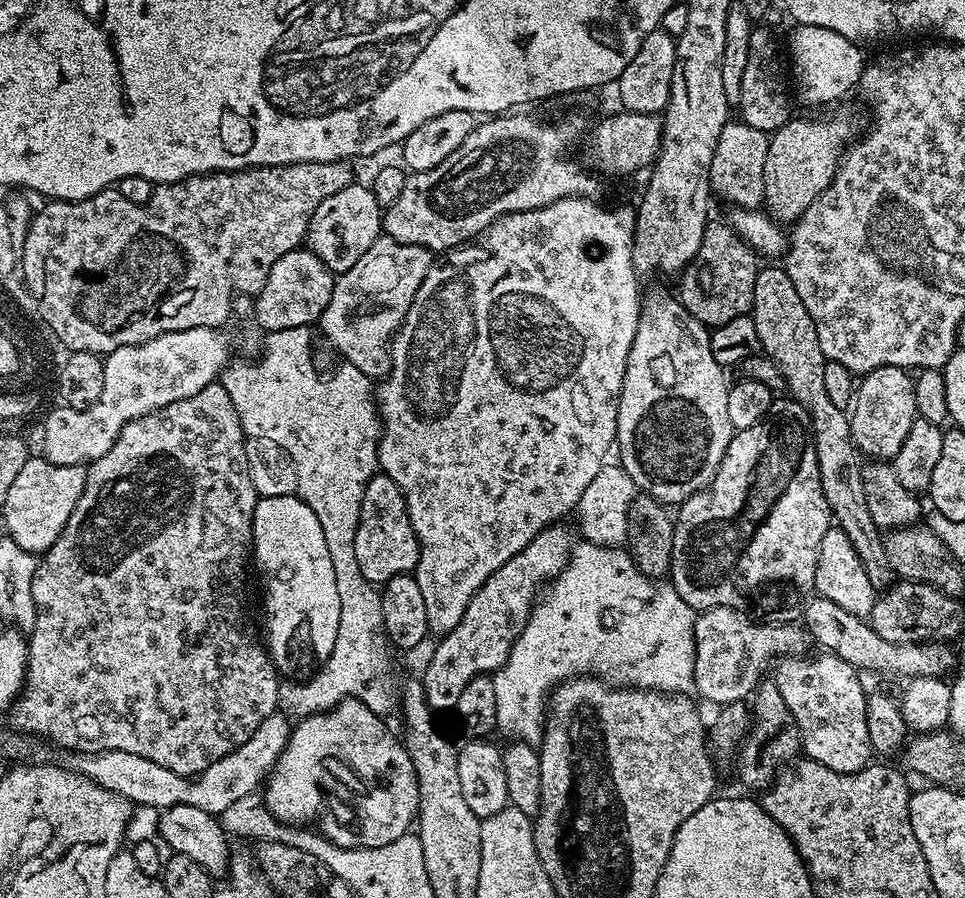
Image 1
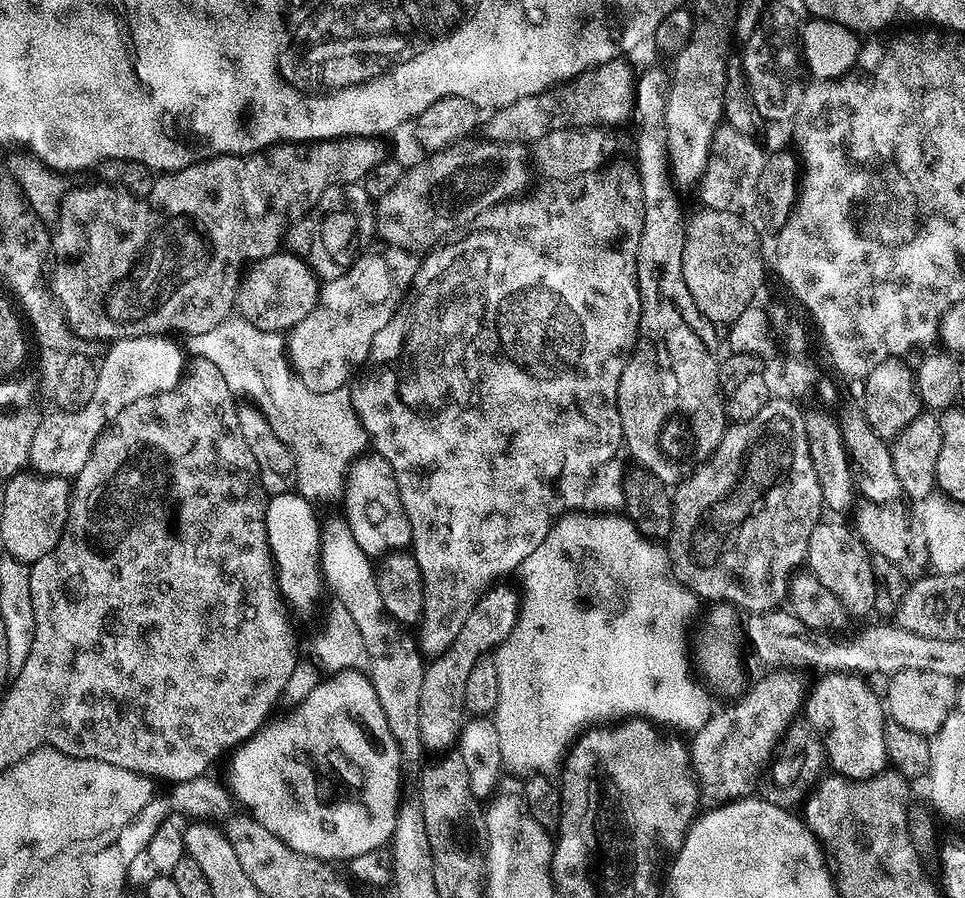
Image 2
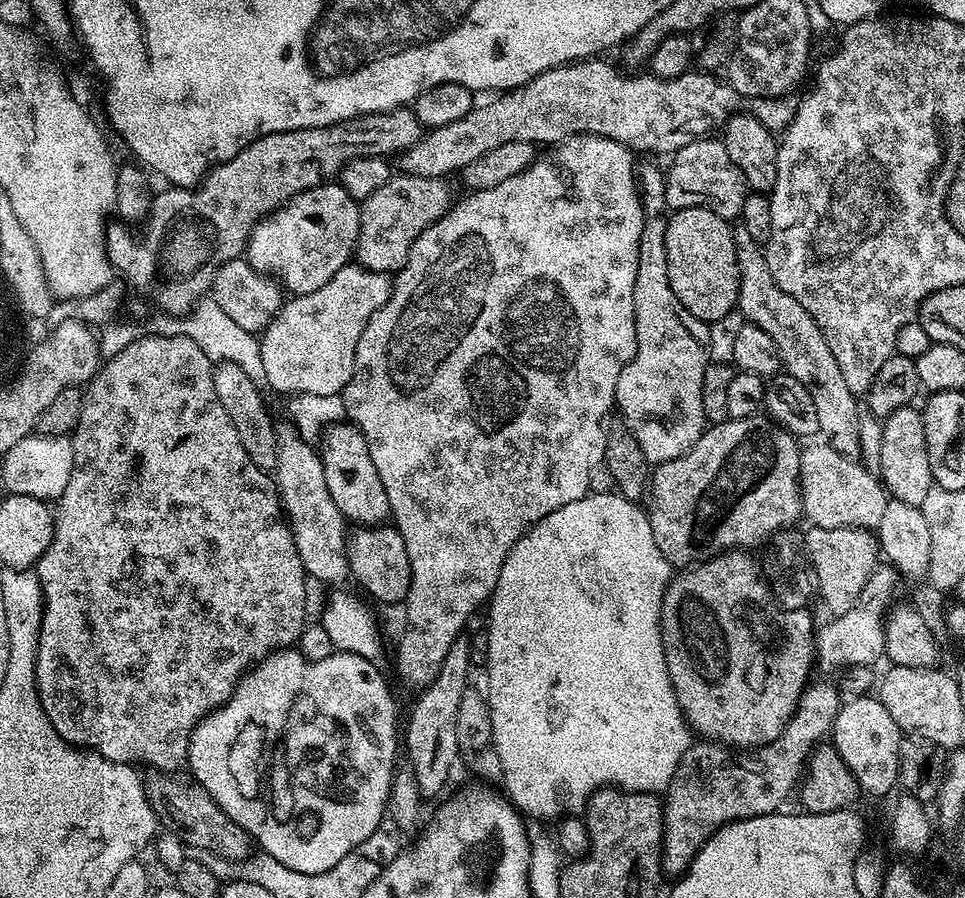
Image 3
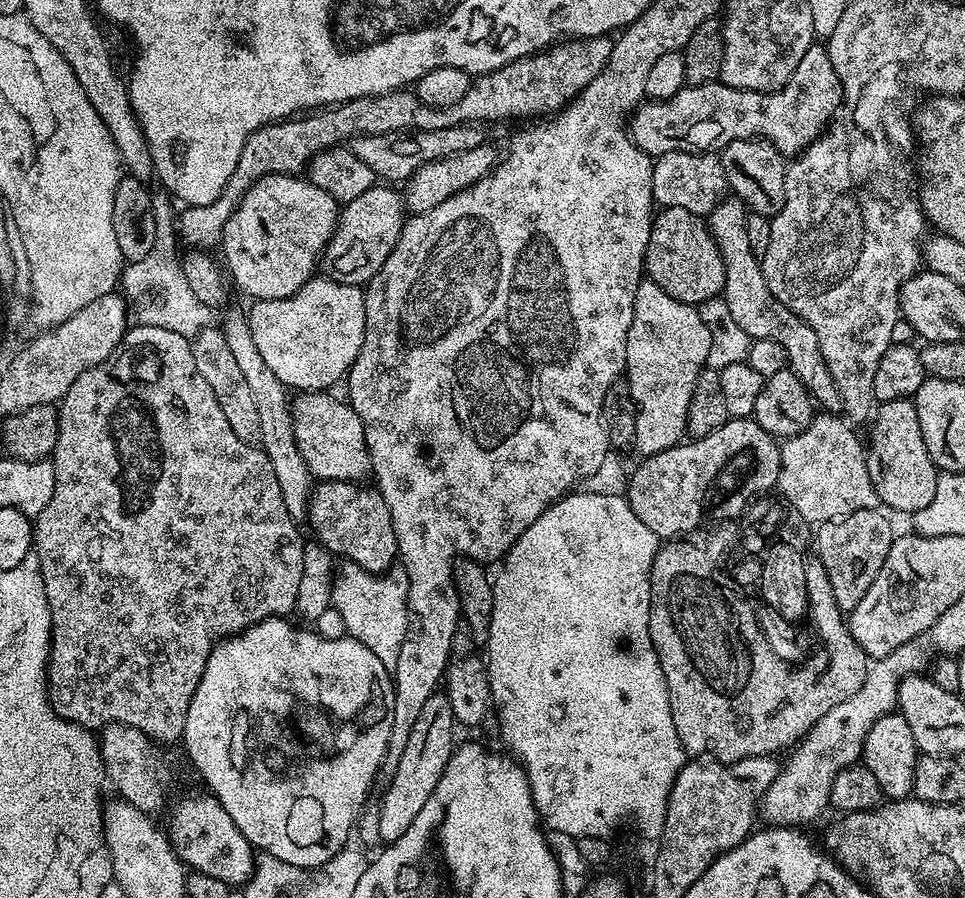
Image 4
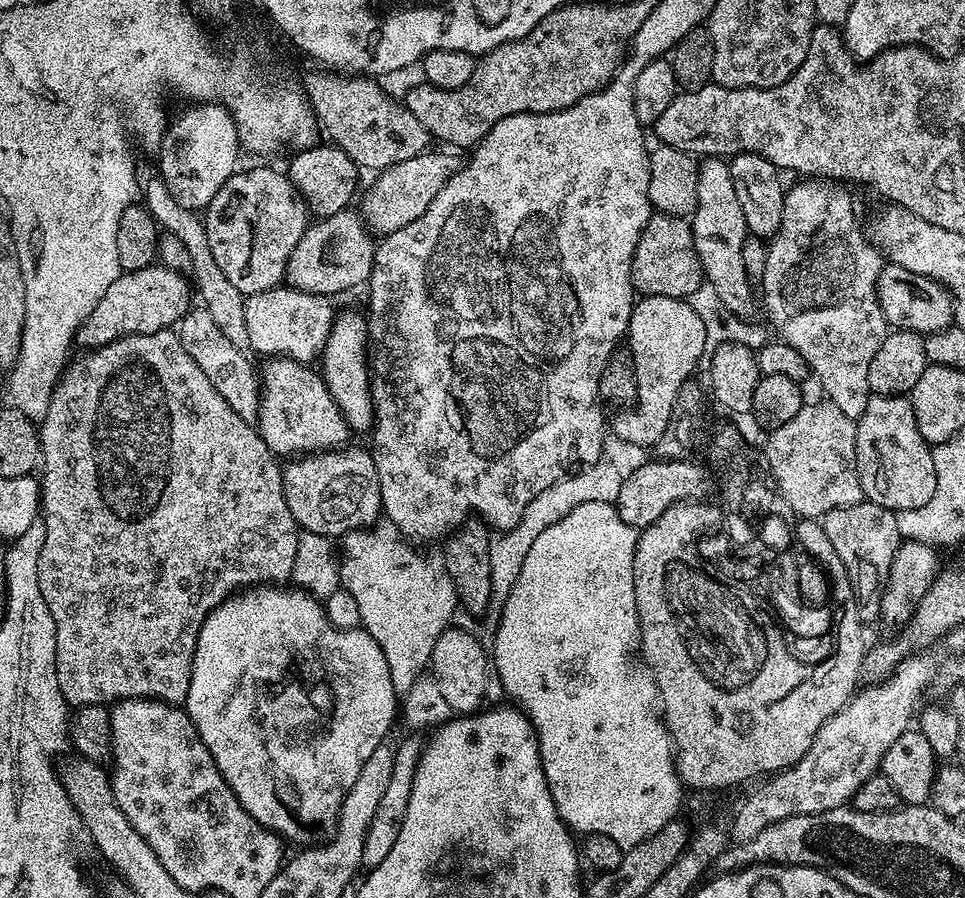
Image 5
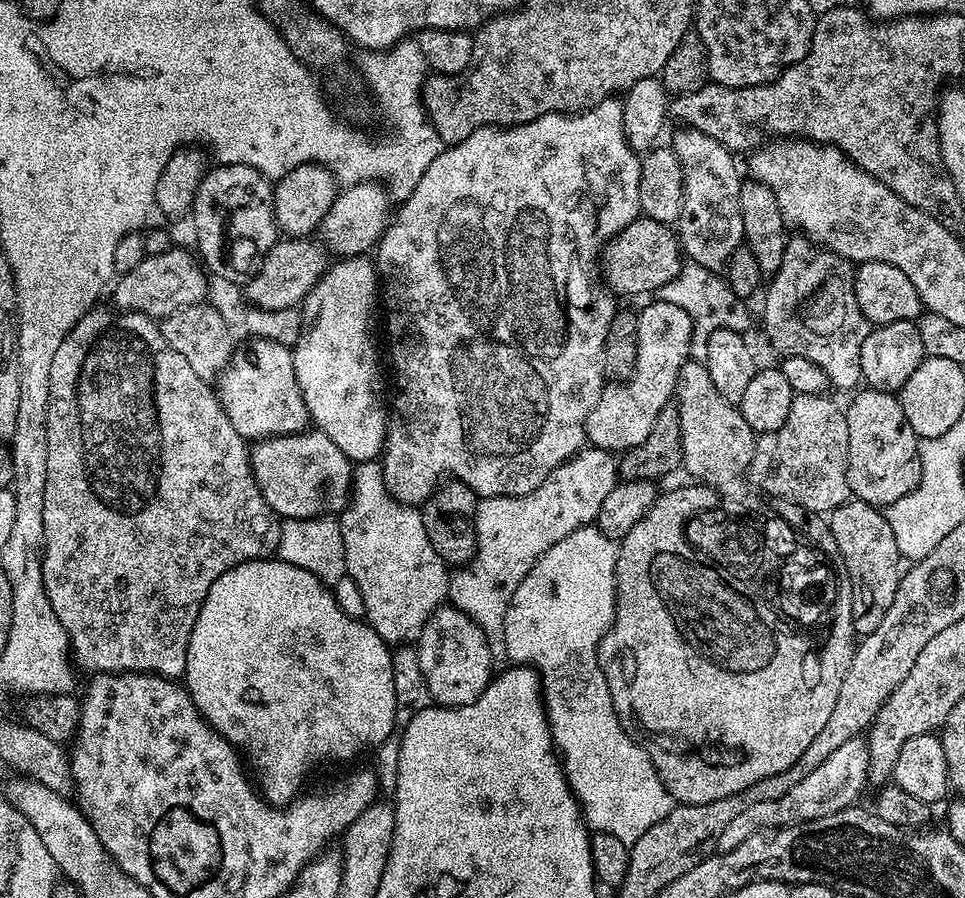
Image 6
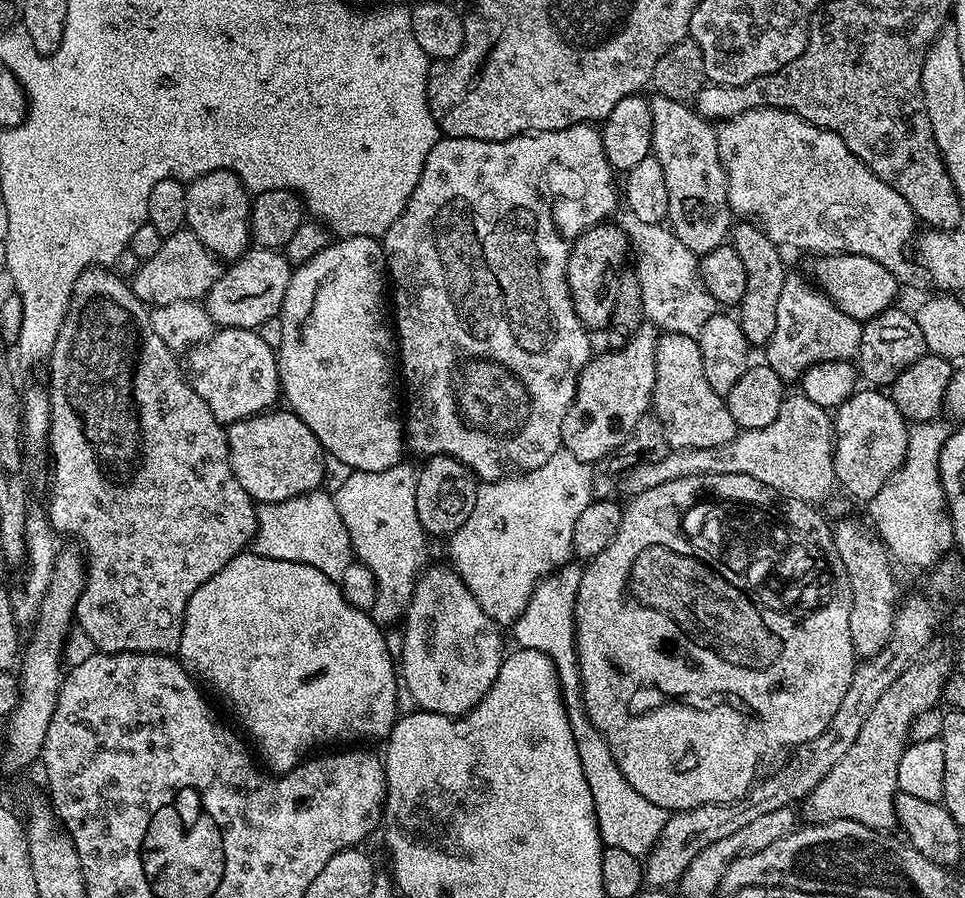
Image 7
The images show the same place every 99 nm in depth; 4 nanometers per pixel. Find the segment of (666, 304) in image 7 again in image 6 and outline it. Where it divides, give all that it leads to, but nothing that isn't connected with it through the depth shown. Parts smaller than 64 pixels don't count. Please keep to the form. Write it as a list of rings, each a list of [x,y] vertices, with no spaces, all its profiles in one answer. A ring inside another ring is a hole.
[[[691,262],[685,263],[676,278],[660,288],[658,294],[662,300],[671,302],[674,306],[684,310],[692,319],[692,340],[689,357],[696,362],[704,360],[706,342],[709,341],[709,336],[714,330],[728,329],[744,334],[747,333],[746,330],[752,324],[747,303],[733,294],[727,281],[708,268]]]

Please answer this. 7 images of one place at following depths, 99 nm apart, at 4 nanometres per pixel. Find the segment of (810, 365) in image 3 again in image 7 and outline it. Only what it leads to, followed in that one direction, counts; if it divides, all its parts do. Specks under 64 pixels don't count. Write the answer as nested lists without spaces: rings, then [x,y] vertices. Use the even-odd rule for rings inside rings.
[[[653,95],[652,155],[666,174],[670,194],[667,223],[670,229],[698,257],[722,246],[734,227],[734,213],[728,201],[726,170],[718,158],[715,127],[695,107],[673,98]]]

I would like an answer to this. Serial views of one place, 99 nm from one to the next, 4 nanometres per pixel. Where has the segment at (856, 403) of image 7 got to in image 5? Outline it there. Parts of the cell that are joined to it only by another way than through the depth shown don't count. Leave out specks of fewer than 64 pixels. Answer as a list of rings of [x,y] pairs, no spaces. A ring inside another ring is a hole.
[[[874,394],[866,402],[866,410],[862,410],[859,420],[856,421],[856,473],[864,491],[864,499],[869,500],[871,504],[889,508],[897,514],[907,514],[918,506],[926,506],[926,502],[934,498],[936,475],[932,448],[924,441],[918,430],[918,422],[914,418],[914,406],[907,395]]]

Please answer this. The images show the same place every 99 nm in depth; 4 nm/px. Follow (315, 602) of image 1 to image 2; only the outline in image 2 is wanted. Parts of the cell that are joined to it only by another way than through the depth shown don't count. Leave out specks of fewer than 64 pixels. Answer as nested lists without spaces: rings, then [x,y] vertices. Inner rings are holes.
[[[299,491],[283,492],[265,503],[266,534],[276,563],[276,576],[280,581],[281,595],[293,609],[308,608],[322,592],[320,572],[320,526],[312,510],[313,501]]]

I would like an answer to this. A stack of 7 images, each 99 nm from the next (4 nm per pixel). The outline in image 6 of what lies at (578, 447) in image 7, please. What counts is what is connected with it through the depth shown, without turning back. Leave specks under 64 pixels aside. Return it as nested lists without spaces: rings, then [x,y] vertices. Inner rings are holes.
[[[661,298],[653,299],[653,304],[648,304],[638,312],[638,362],[632,377],[626,382],[612,382],[605,387],[600,395],[600,400],[590,410],[590,414],[584,420],[584,435],[587,443],[593,448],[601,448],[611,454],[623,454],[628,449],[646,442],[646,438],[652,432],[654,422],[663,408],[669,407],[673,399],[676,383],[680,380],[682,366],[689,363],[691,350],[693,321],[678,306]]]

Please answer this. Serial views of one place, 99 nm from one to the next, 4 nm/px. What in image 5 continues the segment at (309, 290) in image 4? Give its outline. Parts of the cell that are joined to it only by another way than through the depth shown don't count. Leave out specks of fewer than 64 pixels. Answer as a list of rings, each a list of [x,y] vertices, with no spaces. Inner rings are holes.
[[[277,286],[270,290],[262,290],[253,296],[245,296],[244,313],[246,314],[246,338],[251,351],[261,352],[261,357],[285,356],[290,360],[297,360],[299,364],[311,365],[324,349],[328,331],[332,328],[334,311],[333,301],[327,296],[315,296],[299,292],[296,288]]]

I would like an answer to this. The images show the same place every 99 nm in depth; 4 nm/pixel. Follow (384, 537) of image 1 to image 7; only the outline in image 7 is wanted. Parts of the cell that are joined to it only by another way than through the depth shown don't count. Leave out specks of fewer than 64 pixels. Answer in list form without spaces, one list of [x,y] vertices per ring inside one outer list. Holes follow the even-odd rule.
[[[220,328],[213,331],[211,338],[189,348],[186,353],[186,379],[192,389],[210,406],[210,414],[225,426],[245,420],[248,416],[257,416],[259,412],[267,412],[277,399],[281,399],[280,362],[277,349],[272,348],[260,337],[259,331],[250,328]]]

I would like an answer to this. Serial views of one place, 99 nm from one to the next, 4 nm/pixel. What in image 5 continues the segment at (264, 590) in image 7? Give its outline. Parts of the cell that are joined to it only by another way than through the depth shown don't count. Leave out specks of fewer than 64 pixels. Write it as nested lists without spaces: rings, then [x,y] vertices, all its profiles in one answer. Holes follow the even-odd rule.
[[[253,586],[229,596],[208,615],[206,622],[202,622],[202,630],[198,634],[194,650],[186,711],[198,730],[200,741],[212,755],[222,778],[226,780],[246,814],[250,814],[250,818],[254,818],[263,828],[275,832],[285,841],[312,842],[331,833],[336,827],[336,816],[340,812],[345,792],[350,786],[354,786],[354,778],[358,778],[358,770],[362,770],[366,758],[370,758],[370,754],[374,754],[374,750],[385,743],[387,736],[384,735],[391,730],[392,719],[397,719],[398,695],[392,685],[390,666],[382,654],[382,648],[362,627],[335,628],[325,616],[323,603],[295,586]]]

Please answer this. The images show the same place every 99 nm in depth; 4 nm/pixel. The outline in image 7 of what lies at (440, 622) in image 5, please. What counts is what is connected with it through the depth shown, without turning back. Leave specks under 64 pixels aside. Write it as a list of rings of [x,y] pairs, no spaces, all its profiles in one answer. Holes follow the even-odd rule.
[[[408,462],[390,470],[352,470],[334,492],[339,517],[350,534],[353,555],[371,570],[376,581],[377,596],[370,614],[382,626],[397,623],[407,613],[416,581],[428,562],[428,535],[416,510],[417,473]]]

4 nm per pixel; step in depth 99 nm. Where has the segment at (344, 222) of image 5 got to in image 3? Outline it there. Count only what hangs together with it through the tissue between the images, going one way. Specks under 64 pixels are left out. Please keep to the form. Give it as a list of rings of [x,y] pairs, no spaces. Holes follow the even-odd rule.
[[[396,174],[386,182],[386,186],[374,190],[374,194],[360,204],[360,233],[354,253],[355,263],[375,272],[399,272],[418,234],[438,222],[438,218],[445,216],[452,207],[454,195],[444,184],[447,183],[440,178]]]

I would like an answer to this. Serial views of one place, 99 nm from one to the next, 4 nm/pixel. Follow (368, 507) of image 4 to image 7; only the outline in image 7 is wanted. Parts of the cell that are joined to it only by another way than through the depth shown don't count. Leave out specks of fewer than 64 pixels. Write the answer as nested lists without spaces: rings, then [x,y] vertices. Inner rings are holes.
[[[291,410],[276,411],[259,412],[257,416],[248,416],[245,420],[227,425],[226,428],[228,457],[230,466],[234,470],[234,478],[238,478],[242,490],[246,490],[246,494],[250,494],[253,500],[260,504],[282,502],[307,492],[317,491],[323,485],[320,483],[324,480],[326,453],[318,442],[318,438],[314,438],[310,426],[306,426],[306,422],[302,422],[302,418],[298,418]]]

